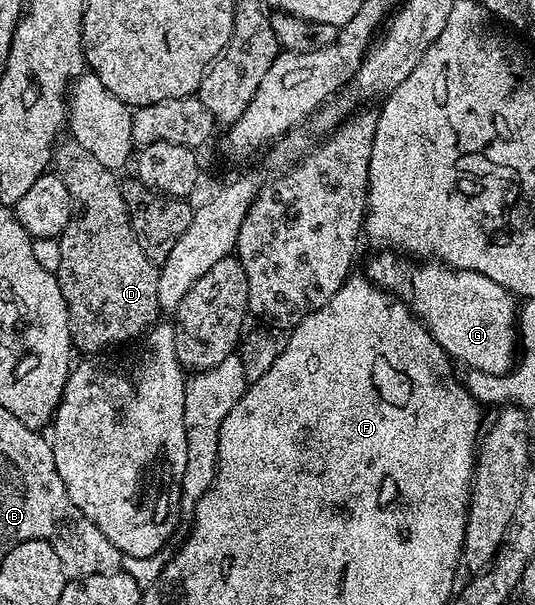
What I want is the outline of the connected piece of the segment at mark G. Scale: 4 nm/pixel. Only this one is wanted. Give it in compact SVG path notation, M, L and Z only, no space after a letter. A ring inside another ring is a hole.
M396 251L378 252L381 253L369 264L368 279L390 293L400 294L402 297L413 296L411 308L416 319L428 327L431 335L443 346L449 357L457 359L458 356L467 367L474 368L485 376L504 376L505 373L513 371L515 353L519 348L519 304L518 301L513 301L516 300L514 293L499 286L499 282L491 282L491 278L487 278L482 272L452 269L440 262L417 262L412 268L408 264L410 261L402 258Z

